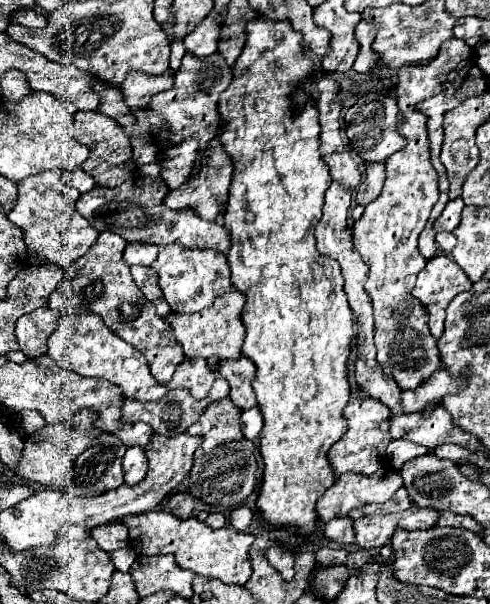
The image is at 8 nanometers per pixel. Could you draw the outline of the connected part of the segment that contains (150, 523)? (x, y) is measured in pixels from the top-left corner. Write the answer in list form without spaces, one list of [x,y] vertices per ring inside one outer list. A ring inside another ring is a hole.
[[[146,512],[138,516],[126,516],[122,522],[130,530],[130,540],[134,550],[142,556],[160,556],[160,554],[174,554],[176,562],[182,568],[190,568],[196,574],[206,578],[216,578],[224,584],[246,584],[252,574],[252,566],[248,560],[248,550],[254,542],[252,534],[242,534],[232,526],[224,526],[220,530],[212,530],[206,522],[198,518],[180,520],[174,518],[170,512]]]

